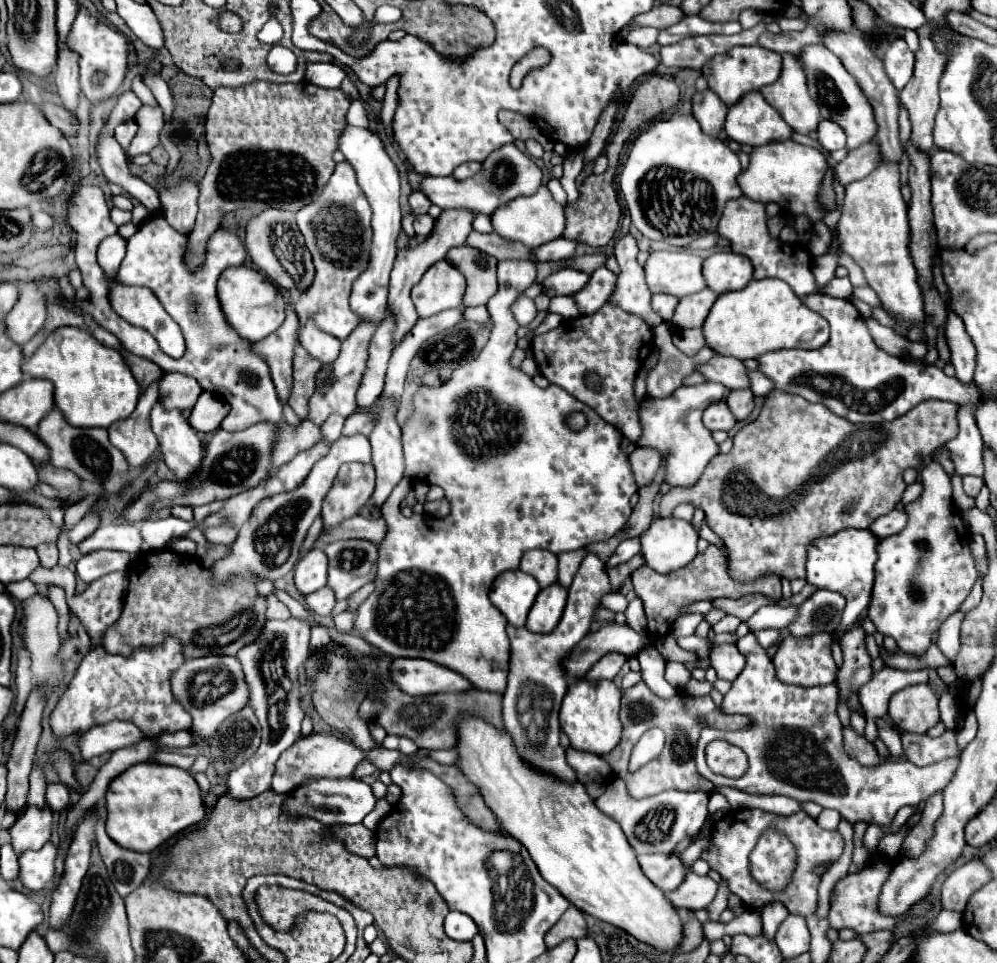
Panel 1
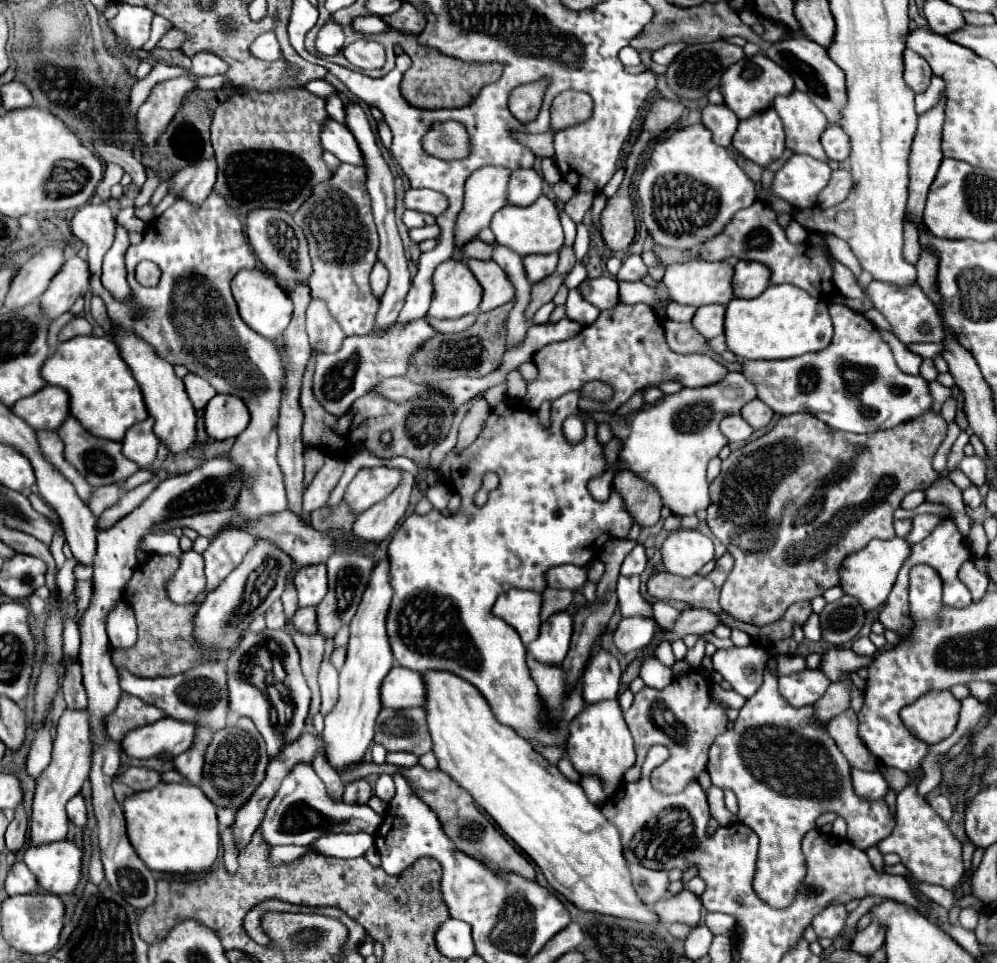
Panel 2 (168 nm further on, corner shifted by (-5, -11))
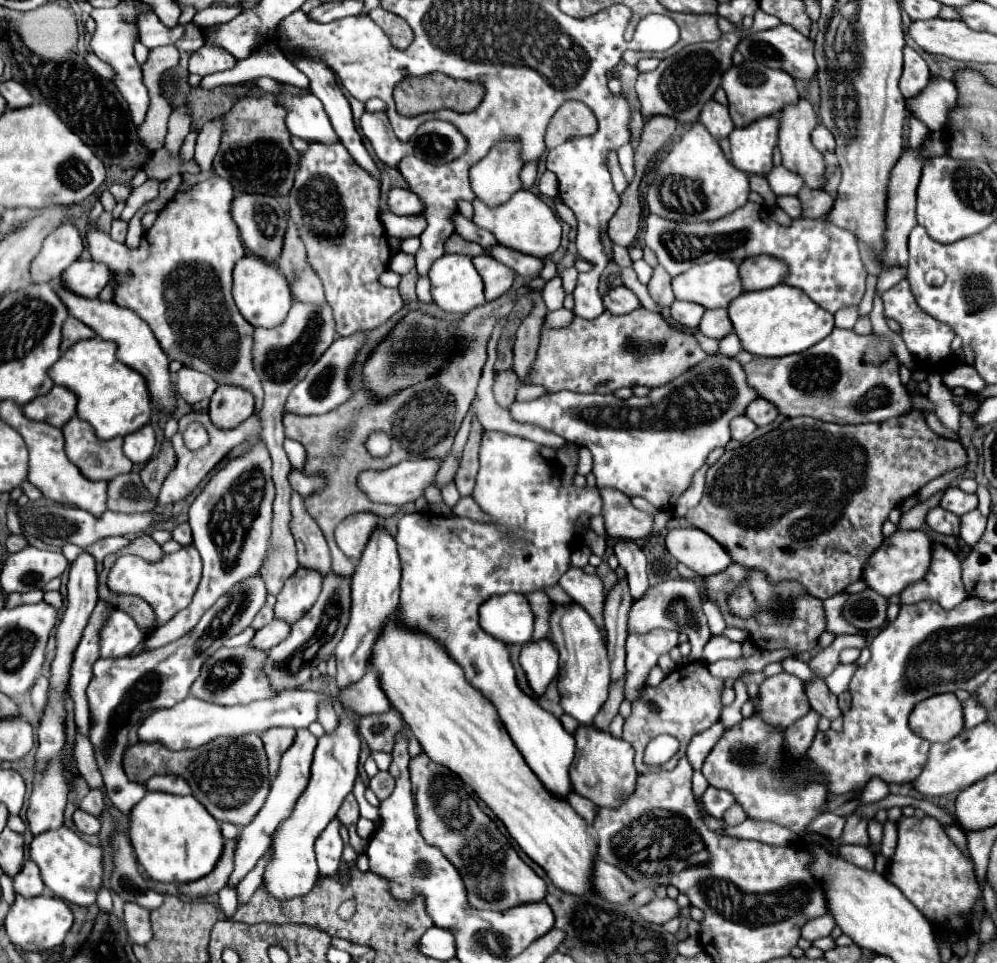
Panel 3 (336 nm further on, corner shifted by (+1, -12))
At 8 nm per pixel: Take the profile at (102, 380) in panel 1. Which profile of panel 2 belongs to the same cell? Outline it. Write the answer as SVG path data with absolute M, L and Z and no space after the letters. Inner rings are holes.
M80 336L80 338L72 338L64 344L60 344L56 348L56 352L44 362L42 366L42 378L46 380L46 384L54 384L64 388L70 394L70 414L82 422L84 430L88 430L92 436L98 438L106 438L106 440L116 440L120 442L126 434L126 430L148 418L148 410L144 406L144 398L140 392L140 386L132 374L132 370L128 368L128 364L124 364L120 350L116 346L116 342L112 342L110 336Z

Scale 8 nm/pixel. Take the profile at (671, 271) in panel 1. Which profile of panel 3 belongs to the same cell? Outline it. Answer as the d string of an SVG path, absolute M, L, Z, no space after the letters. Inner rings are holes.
M714 259L710 263L694 265L690 271L672 279L676 299L698 303L706 309L726 309L732 299L742 293L738 265L730 259Z

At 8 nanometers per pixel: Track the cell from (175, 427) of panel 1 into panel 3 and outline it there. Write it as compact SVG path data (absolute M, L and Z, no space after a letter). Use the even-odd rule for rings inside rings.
M58 279L52 285L54 285L54 291L58 293L58 297L62 299L62 303L66 303L68 313L72 317L76 317L78 321L84 321L104 341L116 343L118 345L118 351L116 351L118 361L122 361L128 367L142 373L148 381L150 391L152 391L152 399L160 405L160 409L164 409L166 413L172 413L174 411L174 391L172 391L172 379L170 379L170 371L168 371L168 357L160 349L158 339L154 337L152 329L138 317L138 313L134 313L126 307L120 307L114 301L102 301L98 297L96 299L82 299L82 295L74 295L72 291L62 291L62 287L58 287Z

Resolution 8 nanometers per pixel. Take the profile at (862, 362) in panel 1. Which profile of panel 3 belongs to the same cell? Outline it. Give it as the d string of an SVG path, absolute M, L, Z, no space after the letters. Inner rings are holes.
M834 327L824 341L802 353L776 359L758 357L744 365L744 371L760 397L770 399L786 417L808 415L838 425L886 421L908 411L910 393L900 383L896 359L876 367L864 363L864 345L868 341L868 337L856 335L850 329Z

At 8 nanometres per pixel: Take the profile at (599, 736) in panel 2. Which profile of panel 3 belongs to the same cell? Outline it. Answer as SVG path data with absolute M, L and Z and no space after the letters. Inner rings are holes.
M578 727L576 735L576 757L570 767L570 779L574 791L598 807L618 807L622 799L634 793L638 771L634 767L634 749L622 739L614 739L606 731L596 731L594 727Z

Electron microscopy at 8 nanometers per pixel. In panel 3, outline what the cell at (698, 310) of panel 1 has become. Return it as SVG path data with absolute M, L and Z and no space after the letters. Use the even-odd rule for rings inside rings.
M708 309L698 325L698 329L714 339L722 339L734 331L732 321L728 319L728 309Z

